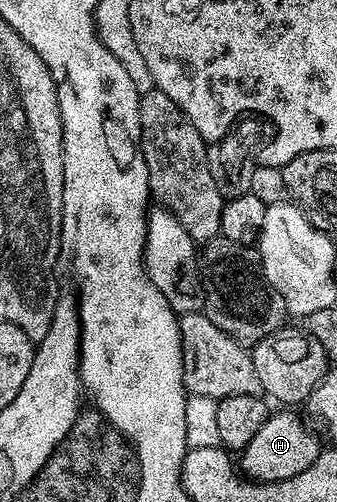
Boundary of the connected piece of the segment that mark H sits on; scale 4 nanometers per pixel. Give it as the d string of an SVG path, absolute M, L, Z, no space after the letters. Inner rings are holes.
M279 409L276 413L268 414L265 425L261 425L261 429L257 429L257 437L253 437L253 441L249 441L247 448L242 451L241 459L243 459L243 467L241 463L241 471L246 478L260 483L272 483L273 481L285 481L285 477L297 477L297 473L309 469L309 465L313 465L313 461L317 461L321 444L319 439L294 415L294 410Z

